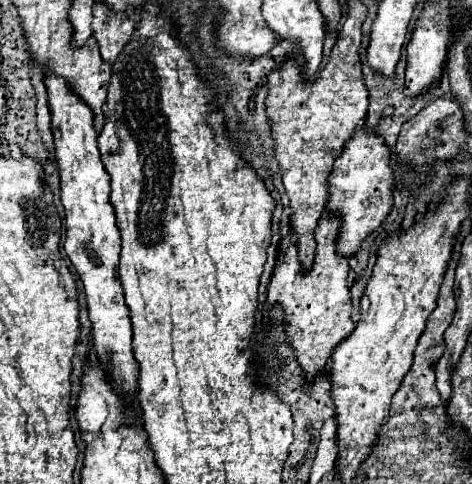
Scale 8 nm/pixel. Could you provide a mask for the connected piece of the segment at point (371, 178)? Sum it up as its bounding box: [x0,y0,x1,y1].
[327,129,395,257]

